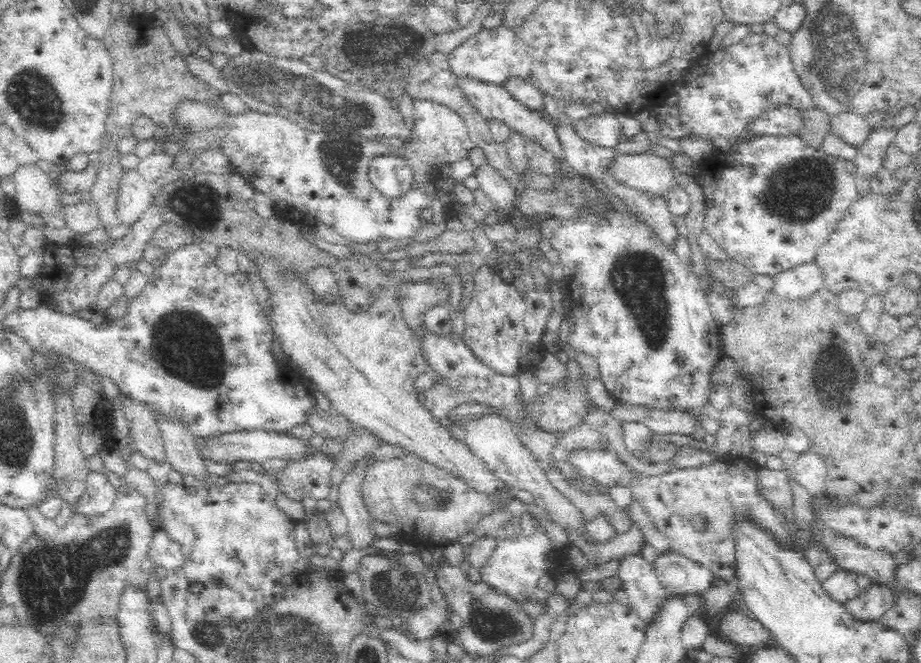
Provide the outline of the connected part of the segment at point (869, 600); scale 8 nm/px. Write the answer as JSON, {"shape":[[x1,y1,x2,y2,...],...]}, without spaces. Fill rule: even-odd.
{"shape":[[874,584,870,589,842,603,844,610,850,617,862,623,878,623,880,617,893,606,894,593,885,586]]}

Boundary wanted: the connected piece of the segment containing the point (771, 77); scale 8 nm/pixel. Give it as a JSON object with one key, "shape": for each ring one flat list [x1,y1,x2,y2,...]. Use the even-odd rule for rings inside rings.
{"shape":[[750,32,742,42,730,46,724,58,718,63,710,62,706,74,699,75,692,84,679,83,674,100,680,121,702,138,716,134,724,138,749,136,747,123,768,105,788,104,796,110,813,106,810,91,794,70,787,46,763,32]]}

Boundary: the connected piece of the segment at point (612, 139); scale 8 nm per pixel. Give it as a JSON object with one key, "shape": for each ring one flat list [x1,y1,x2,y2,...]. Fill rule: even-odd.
{"shape":[[614,114,588,116,572,125,578,136,598,146,612,149,621,141,622,126]]}

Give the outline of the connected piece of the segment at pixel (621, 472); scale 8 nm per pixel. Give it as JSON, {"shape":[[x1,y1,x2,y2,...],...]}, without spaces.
{"shape":[[576,448,574,451,567,453,567,462,574,466,574,469,580,476,592,477,600,483,602,489,607,489,610,486,626,486,631,480,630,468,617,460,615,454,609,449,600,450,592,448]]}

